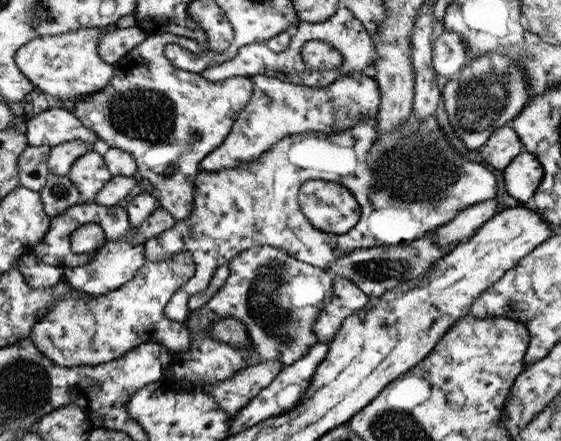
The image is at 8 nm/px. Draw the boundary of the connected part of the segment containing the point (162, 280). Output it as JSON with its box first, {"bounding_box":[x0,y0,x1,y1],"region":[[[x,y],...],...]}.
{"bounding_box":[31,251,195,367],"region":[[[180,251],[179,254],[168,261],[159,263],[146,259],[144,264],[136,271],[134,278],[112,292],[97,295],[96,297],[77,297],[66,295],[52,302],[46,308],[31,332],[32,342],[43,351],[52,362],[65,367],[77,367],[80,365],[97,365],[110,362],[126,354],[131,348],[142,343],[158,343],[170,351],[186,353],[190,350],[191,327],[185,322],[172,322],[164,316],[163,308],[170,300],[173,292],[184,286],[188,279],[195,273],[195,262],[188,251]]]}

